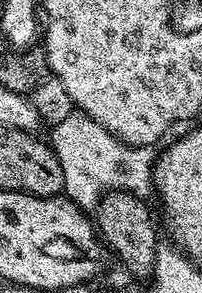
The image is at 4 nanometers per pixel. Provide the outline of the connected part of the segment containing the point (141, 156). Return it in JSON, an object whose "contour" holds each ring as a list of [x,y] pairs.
{"contour":[[[84,114],[63,118],[63,122],[52,125],[53,153],[63,166],[63,192],[78,209],[93,210],[106,192],[130,192],[142,198],[154,191],[153,165],[155,152],[152,147],[134,148],[115,139],[99,122]]]}

